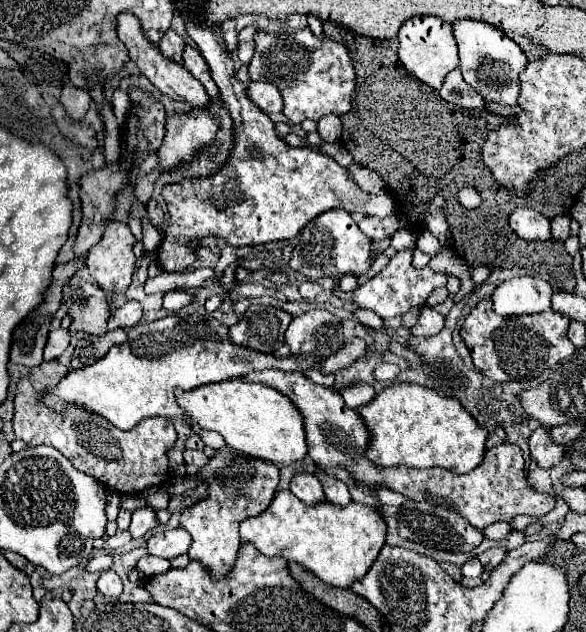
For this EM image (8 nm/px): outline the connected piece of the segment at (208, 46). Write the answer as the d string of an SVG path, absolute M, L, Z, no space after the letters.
M185 20L185 28L207 60L211 78L219 86L221 99L233 120L235 142L221 170L211 176L183 178L177 184L165 184L163 200L167 204L169 226L157 248L157 262L165 272L185 272L197 260L197 240L209 234L223 238L231 246L249 246L295 238L309 220L331 208L378 218L396 213L396 202L390 195L361 192L349 172L331 156L309 148L289 148L277 136L269 116L247 98L245 84L233 78L233 60L223 48L225 42L221 40L219 26L199 26L195 20Z

